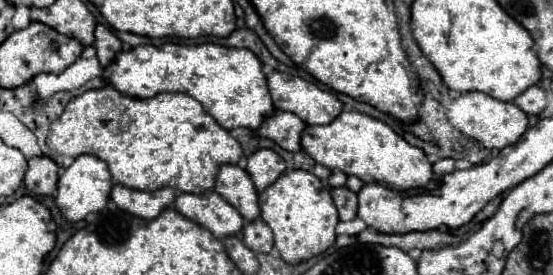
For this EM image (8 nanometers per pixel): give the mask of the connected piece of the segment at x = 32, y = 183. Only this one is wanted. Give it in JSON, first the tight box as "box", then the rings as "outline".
{"box":[24,157,58,195],"outline":[[[34,157],[28,161],[24,185],[32,195],[52,195],[58,181],[58,165],[50,157]]]}

